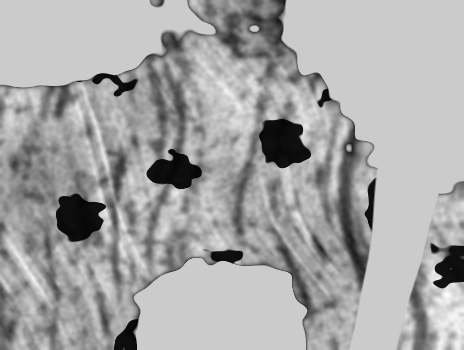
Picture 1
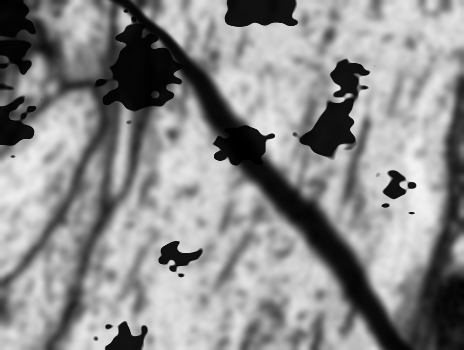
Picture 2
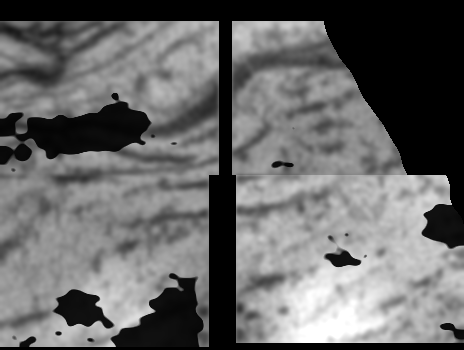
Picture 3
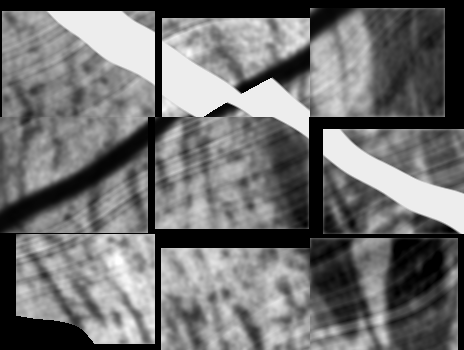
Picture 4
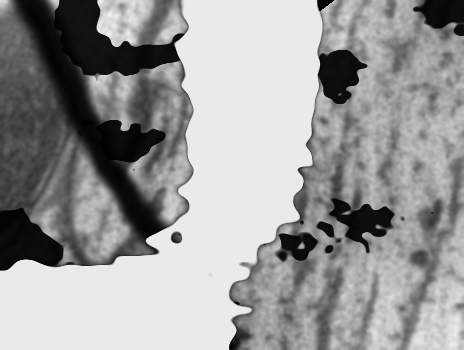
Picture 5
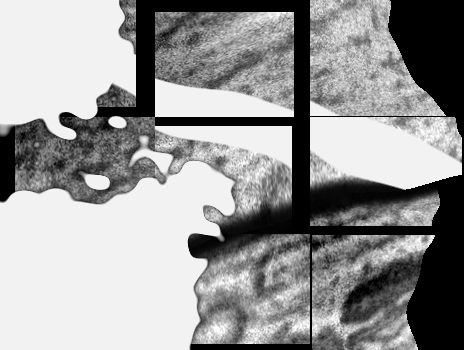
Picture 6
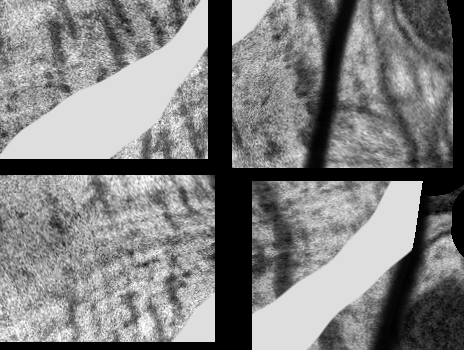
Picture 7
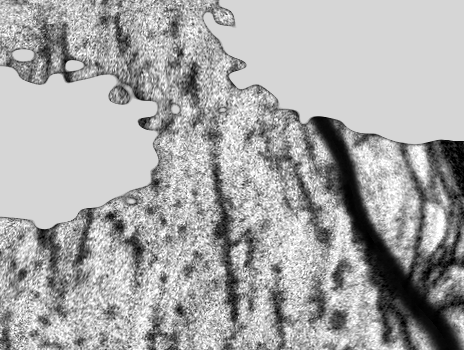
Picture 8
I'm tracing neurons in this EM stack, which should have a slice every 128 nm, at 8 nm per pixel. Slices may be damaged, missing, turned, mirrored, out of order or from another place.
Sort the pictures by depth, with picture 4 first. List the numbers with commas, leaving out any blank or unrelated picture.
4, 5, 7, 8, 1, 3, 6, 2

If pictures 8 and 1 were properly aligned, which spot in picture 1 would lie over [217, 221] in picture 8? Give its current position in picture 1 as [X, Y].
[219, 138]

